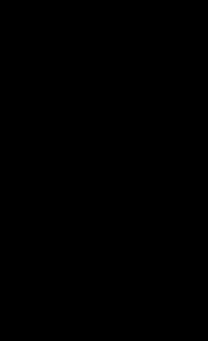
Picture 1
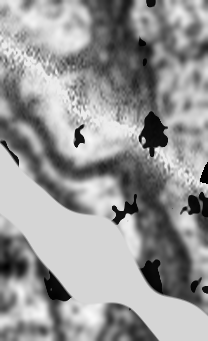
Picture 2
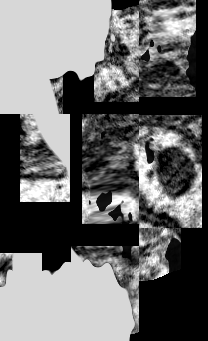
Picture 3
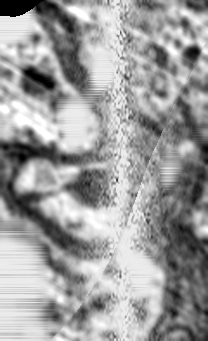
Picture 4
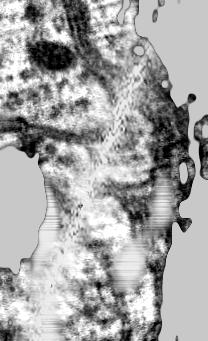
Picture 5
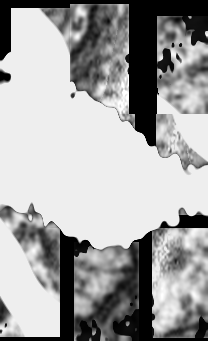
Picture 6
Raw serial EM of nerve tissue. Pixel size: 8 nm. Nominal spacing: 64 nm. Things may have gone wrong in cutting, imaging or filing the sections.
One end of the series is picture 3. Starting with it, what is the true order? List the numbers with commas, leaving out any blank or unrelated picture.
3, 2, 4, 6, 5

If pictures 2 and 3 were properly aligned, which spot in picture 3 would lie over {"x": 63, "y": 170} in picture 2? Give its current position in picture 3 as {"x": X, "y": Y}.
{"x": 139, "y": 209}

